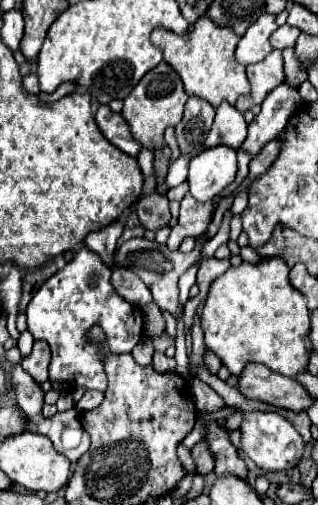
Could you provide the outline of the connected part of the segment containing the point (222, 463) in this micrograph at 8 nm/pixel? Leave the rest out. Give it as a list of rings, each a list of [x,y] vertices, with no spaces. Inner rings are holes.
[[[208,421],[206,423],[206,435],[202,439],[208,445],[210,453],[214,455],[214,461],[216,461],[214,473],[216,475],[230,473],[230,475],[238,475],[242,479],[248,477],[248,469],[246,469],[238,449],[230,441],[228,431],[224,427],[220,427],[218,421]]]

